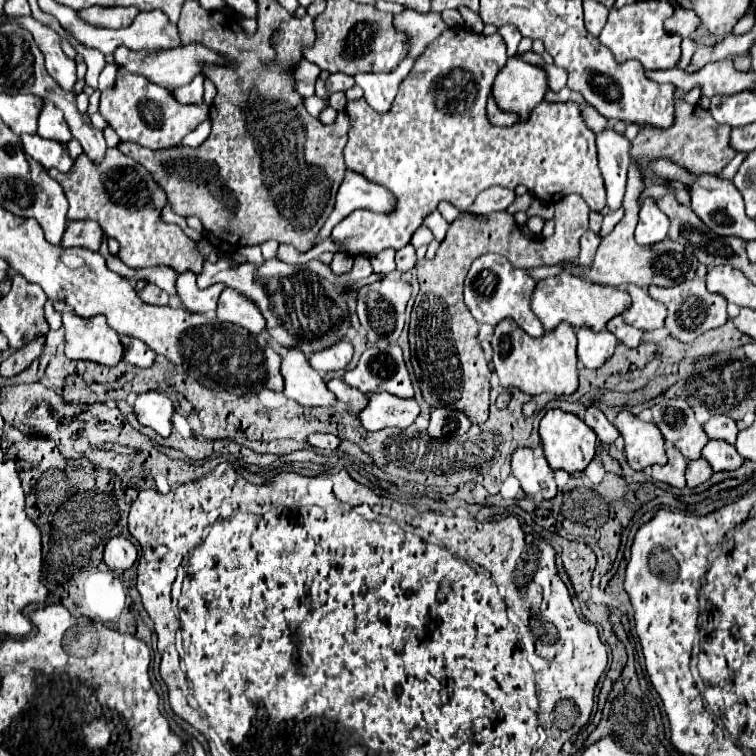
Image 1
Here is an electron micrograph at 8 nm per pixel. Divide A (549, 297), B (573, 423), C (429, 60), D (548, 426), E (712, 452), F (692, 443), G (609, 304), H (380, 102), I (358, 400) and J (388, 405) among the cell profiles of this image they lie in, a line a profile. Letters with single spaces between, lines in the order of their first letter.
A G
B D
C
E
F
H
I
J

